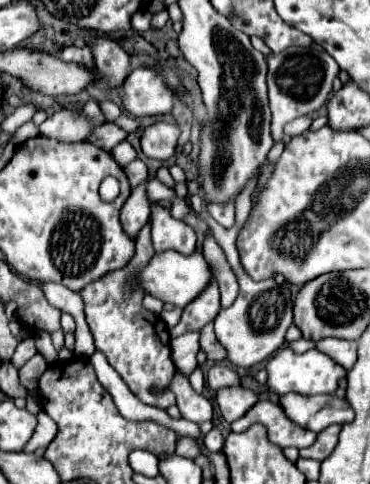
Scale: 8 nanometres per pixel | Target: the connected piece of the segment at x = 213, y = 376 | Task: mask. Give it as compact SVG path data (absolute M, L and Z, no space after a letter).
M213 365L213 367L209 369L207 383L209 383L209 387L211 387L213 391L219 391L219 389L223 389L223 387L241 385L241 383L239 383L239 375L237 375L233 369L225 367L225 365Z

